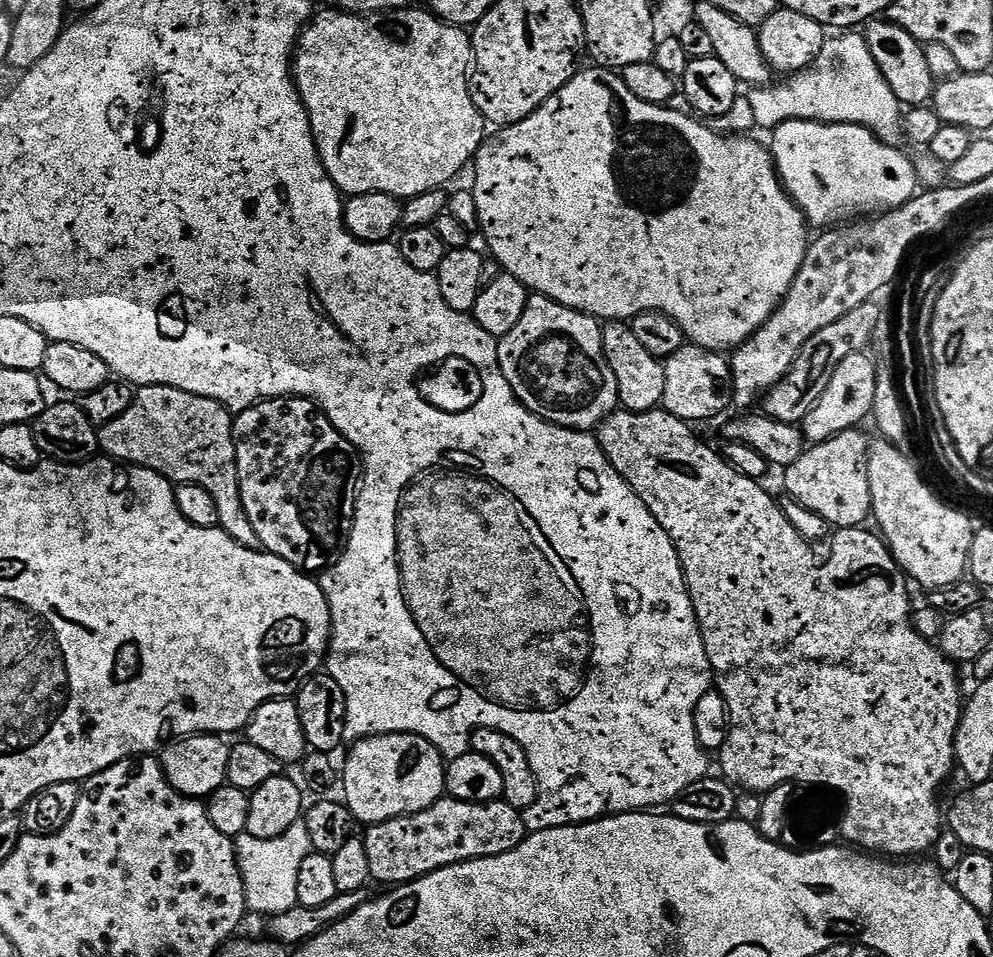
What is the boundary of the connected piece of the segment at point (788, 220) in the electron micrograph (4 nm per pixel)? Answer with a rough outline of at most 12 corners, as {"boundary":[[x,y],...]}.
{"boundary":[[577,71],[476,153],[533,293],[721,354],[810,225],[756,140]]}

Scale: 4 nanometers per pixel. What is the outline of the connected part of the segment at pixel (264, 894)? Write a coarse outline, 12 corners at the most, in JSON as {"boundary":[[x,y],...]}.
{"boundary":[[302,826],[273,840],[235,837],[246,909],[298,905],[298,870],[314,850]]}

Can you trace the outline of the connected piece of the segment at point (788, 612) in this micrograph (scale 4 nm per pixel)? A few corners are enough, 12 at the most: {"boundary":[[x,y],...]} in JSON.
{"boundary":[[674,414],[598,439],[670,534],[723,779],[936,844],[957,665],[867,527],[819,564]]}

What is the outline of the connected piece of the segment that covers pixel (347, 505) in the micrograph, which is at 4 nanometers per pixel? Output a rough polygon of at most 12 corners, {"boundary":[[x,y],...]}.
{"boundary":[[312,400],[232,421],[260,548],[332,567],[358,450]]}

